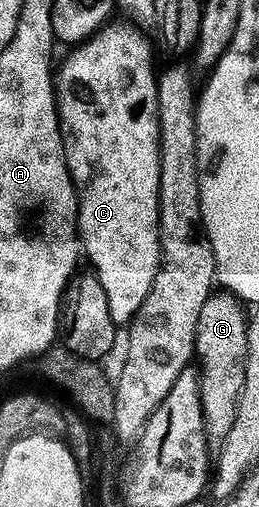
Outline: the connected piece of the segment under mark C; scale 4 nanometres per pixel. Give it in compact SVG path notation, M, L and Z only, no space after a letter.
M116 20L108 21L106 24L99 27L86 42L78 43L74 47L75 50L63 62L63 67L58 67L57 77L55 79L55 101L59 108L59 133L63 135L63 151L65 152L65 160L67 161L67 170L71 174L71 180L75 183L79 193L79 221L77 223L77 233L81 243L82 253L85 258L88 258L90 269L95 271L95 274L101 280L101 288L105 288L105 296L109 296L109 316L113 316L116 327L123 328L130 323L131 319L135 317L135 313L141 308L141 304L145 300L145 296L149 296L151 285L155 279L155 274L159 270L159 166L161 159L161 143L159 140L159 78L157 77L157 70L155 72L155 54L151 51L151 42L142 34L138 25L127 22L115 22Z

